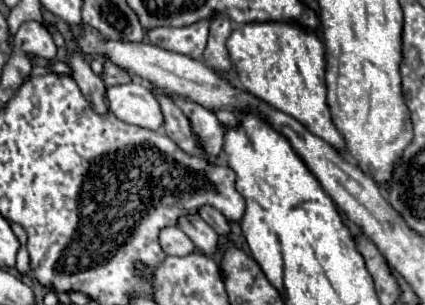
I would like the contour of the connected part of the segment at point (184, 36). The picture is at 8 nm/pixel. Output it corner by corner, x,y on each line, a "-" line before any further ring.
198,21
192,27
184,27
184,29
152,29
152,33
148,33
150,43
174,51
174,53
182,53
188,55
192,59
200,59
206,47
206,37
208,37
208,21

